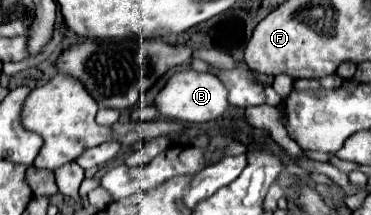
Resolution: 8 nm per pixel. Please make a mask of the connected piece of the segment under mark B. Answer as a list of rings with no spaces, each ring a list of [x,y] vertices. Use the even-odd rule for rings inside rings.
[[[182,69],[176,71],[164,85],[164,89],[156,95],[154,107],[160,113],[160,117],[166,119],[178,119],[178,121],[188,121],[188,123],[206,123],[212,119],[218,119],[226,107],[228,91],[222,85],[222,81],[212,75],[212,73],[198,73],[194,69]]]

